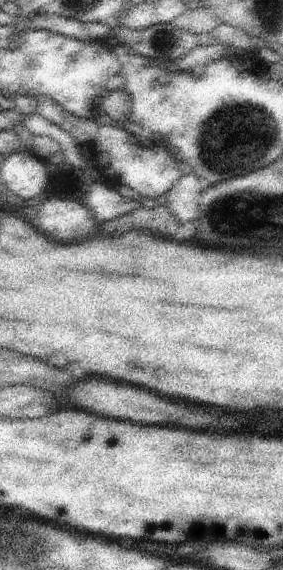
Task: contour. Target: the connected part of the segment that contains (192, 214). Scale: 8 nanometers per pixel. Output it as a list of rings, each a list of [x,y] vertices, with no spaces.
[[[195,173],[181,175],[181,179],[169,189],[167,197],[167,207],[169,211],[179,219],[179,223],[187,221],[197,221],[199,215],[199,179]]]

